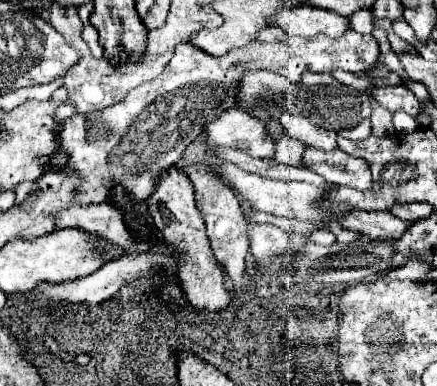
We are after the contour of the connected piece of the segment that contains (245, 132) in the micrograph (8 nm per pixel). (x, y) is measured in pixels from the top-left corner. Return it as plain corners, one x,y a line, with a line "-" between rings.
236,108
206,122
204,136
208,144
240,148
254,158
270,158
274,156
274,140
268,138
264,126
264,120
256,120
248,112

